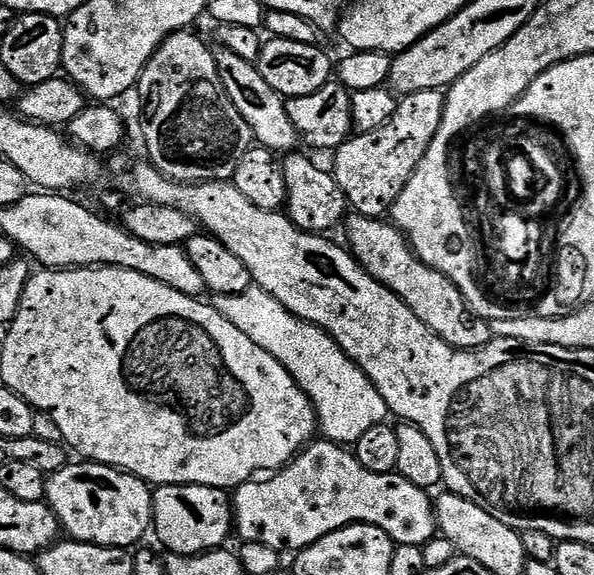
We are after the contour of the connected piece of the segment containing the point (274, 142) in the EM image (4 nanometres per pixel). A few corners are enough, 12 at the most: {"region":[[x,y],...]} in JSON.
{"region":[[224,47],[214,52],[223,91],[277,155],[299,134],[256,64]]}

